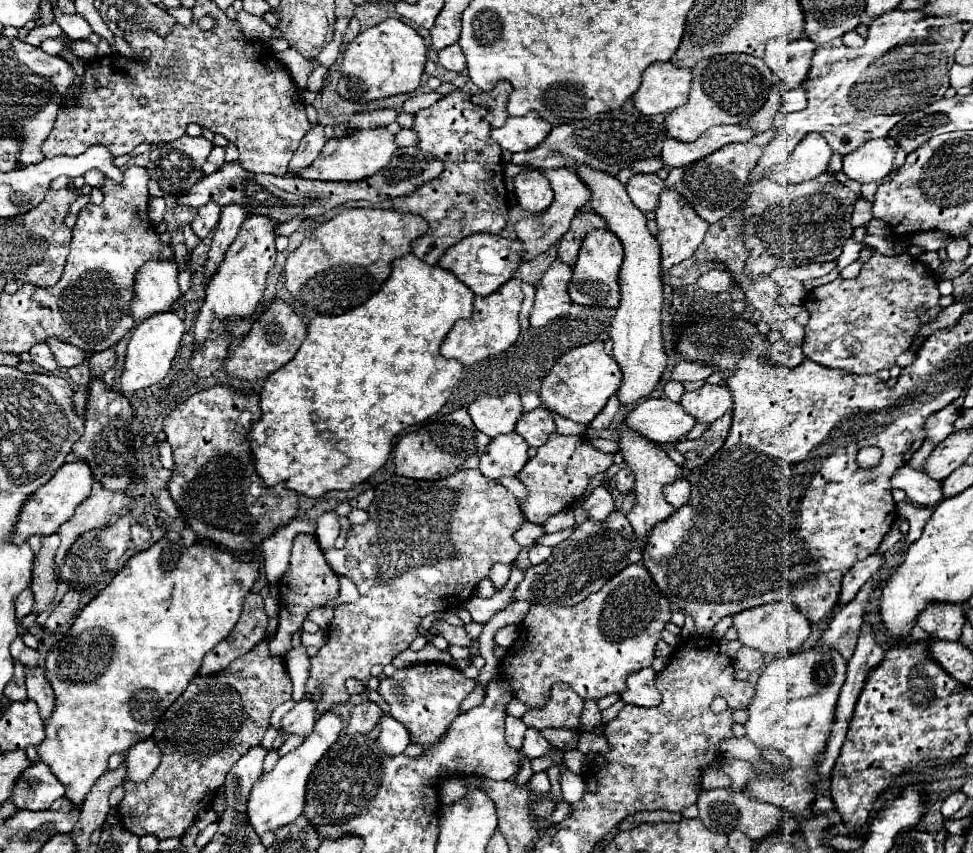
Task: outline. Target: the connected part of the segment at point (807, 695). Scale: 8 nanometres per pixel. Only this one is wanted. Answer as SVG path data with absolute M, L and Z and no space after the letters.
M815 645L807 651L773 659L761 673L757 685L755 685L755 697L749 705L749 719L745 723L747 737L761 749L777 749L789 757L789 773L785 777L771 777L765 773L757 773L759 779L751 781L747 785L747 791L753 799L773 803L781 807L787 815L797 815L803 813L815 799L815 759L819 753L823 753L827 745L827 737L831 733L833 725L833 713L837 705L839 691L845 683L845 671L847 671L847 661L837 653L835 649L825 649L825 645Z

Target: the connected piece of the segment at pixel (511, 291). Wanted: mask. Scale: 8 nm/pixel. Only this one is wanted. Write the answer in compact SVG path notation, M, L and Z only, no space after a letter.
M509 279L509 283L501 285L495 293L487 297L473 299L473 315L471 319L459 319L453 329L447 333L441 343L441 355L445 359L457 359L463 365L473 365L475 361L487 359L489 355L501 353L509 349L519 337L519 309L521 309L523 293L521 279Z

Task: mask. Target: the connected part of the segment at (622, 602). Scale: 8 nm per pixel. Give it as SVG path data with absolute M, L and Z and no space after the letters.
M637 563L625 567L617 573L603 589L589 595L581 605L575 607L549 607L531 605L523 627L519 629L519 639L507 649L499 663L499 677L509 681L515 697L523 701L529 709L545 707L551 695L551 685L557 681L567 683L585 701L601 699L605 695L621 695L627 689L627 677L643 667L651 667L655 659L655 643L661 639L665 623L671 619L669 601L661 595L655 581L647 569Z

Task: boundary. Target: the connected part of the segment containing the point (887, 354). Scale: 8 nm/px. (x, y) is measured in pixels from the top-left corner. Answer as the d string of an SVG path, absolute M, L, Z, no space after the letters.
M873 253L871 259L861 269L855 279L835 279L827 285L815 287L805 297L805 307L811 313L811 321L805 327L807 339L803 343L803 353L809 361L815 361L829 369L843 369L857 375L877 373L881 369L891 369L895 365L895 357L911 347L911 341L917 337L921 325L933 321L939 307L941 293L937 291L937 279L929 275L929 267L919 259L901 253L901 255L883 255Z

